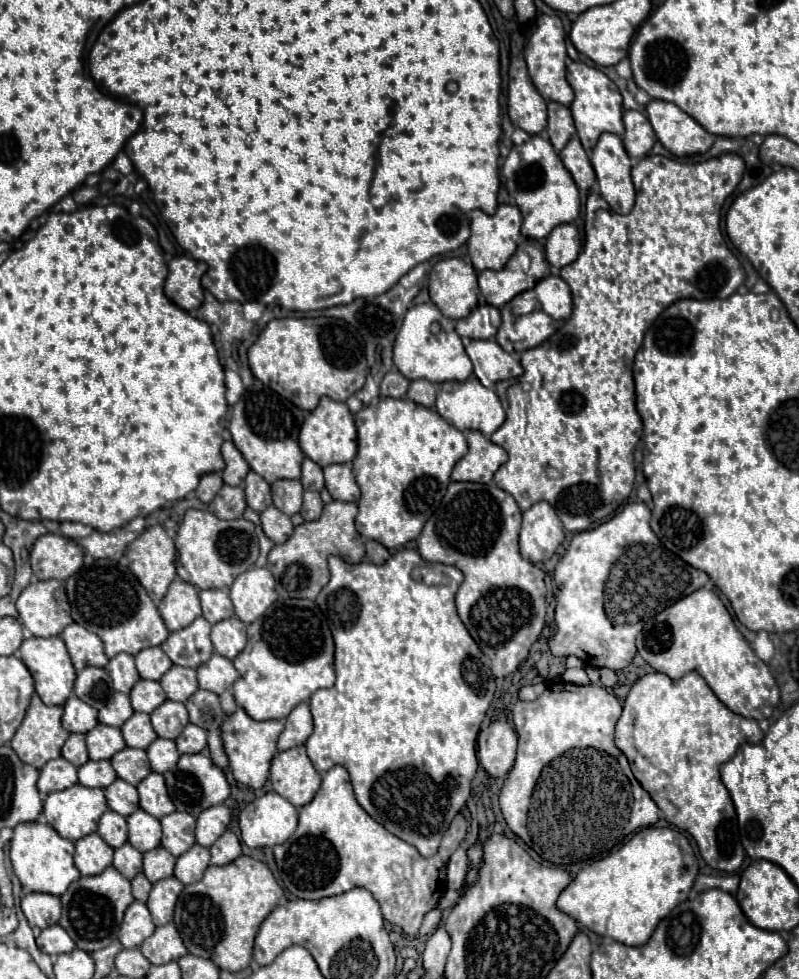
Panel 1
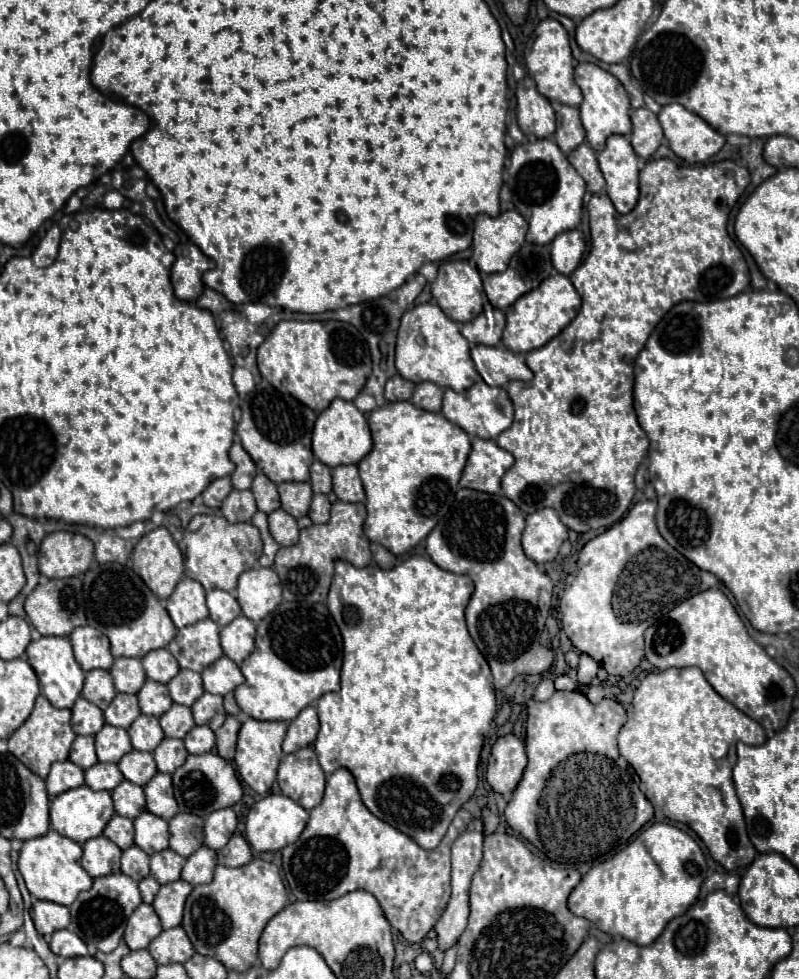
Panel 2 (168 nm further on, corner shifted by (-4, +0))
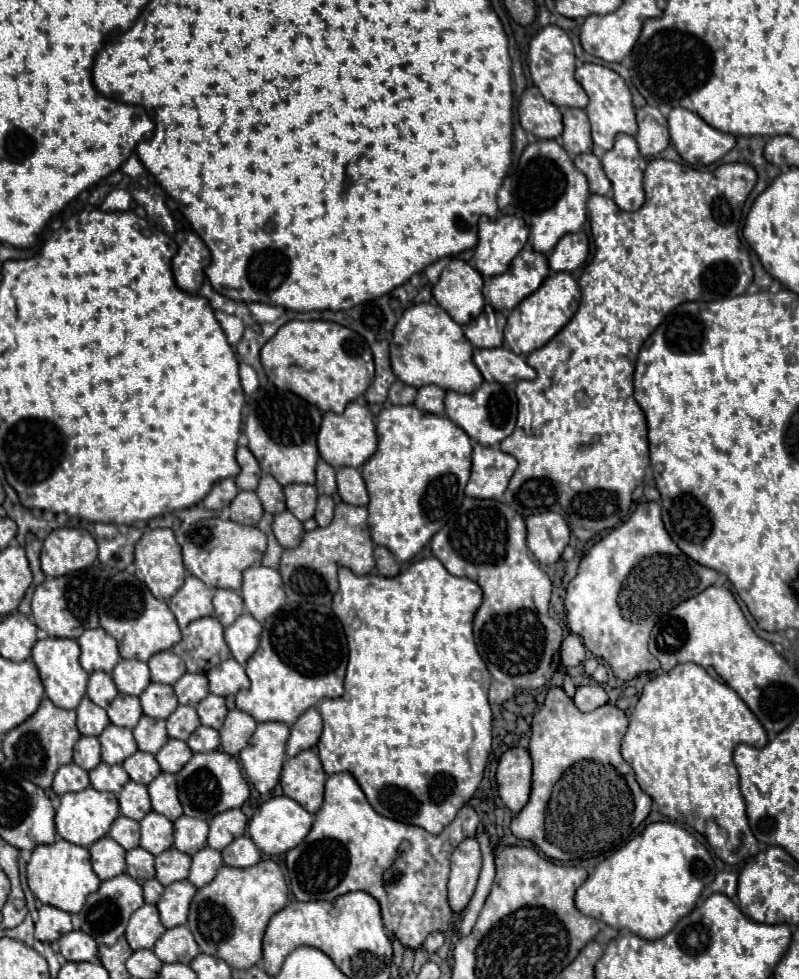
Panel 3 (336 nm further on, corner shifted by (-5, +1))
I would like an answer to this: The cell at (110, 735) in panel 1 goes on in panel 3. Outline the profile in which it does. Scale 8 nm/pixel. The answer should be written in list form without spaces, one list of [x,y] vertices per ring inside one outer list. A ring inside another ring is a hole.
[[[110,724],[104,728],[98,740],[102,744],[102,762],[106,764],[122,764],[128,756],[132,756],[138,750],[130,728]]]

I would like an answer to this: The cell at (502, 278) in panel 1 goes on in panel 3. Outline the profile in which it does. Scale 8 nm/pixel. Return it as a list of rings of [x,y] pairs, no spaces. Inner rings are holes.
[[[530,248],[530,266],[524,262],[516,264],[514,260],[508,272],[488,278],[484,282],[484,290],[494,310],[508,312],[528,294],[536,292],[548,274],[550,274],[548,258],[542,252],[536,252]]]

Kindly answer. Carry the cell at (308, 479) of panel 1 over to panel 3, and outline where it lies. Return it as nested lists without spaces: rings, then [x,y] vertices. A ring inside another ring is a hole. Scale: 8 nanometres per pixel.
[[[318,460],[318,466],[316,466],[316,490],[318,494],[328,494],[328,496],[336,492],[334,468],[324,460]]]

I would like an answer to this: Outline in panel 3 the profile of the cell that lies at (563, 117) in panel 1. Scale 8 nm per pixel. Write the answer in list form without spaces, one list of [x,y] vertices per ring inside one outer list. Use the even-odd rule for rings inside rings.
[[[560,108],[564,116],[564,132],[562,132],[562,148],[570,156],[578,156],[582,152],[592,150],[590,138],[590,122],[584,110],[580,108]]]

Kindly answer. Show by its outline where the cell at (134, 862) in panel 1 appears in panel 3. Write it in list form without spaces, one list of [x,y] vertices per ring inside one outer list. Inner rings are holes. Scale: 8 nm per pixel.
[[[140,846],[132,848],[126,852],[126,868],[126,872],[142,884],[142,880],[150,880],[154,876],[154,856]]]

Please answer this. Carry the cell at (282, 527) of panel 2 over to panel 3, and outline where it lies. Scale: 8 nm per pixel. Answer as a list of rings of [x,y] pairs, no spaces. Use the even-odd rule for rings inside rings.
[[[282,510],[280,514],[274,514],[274,536],[284,548],[296,548],[304,536],[302,522],[290,512]]]

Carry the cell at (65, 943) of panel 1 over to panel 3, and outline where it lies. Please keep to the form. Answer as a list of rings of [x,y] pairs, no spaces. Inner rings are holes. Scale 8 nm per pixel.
[[[80,930],[62,934],[58,944],[60,944],[60,954],[66,960],[72,960],[72,962],[84,962],[84,960],[96,962],[98,960],[98,946],[96,946],[94,938]]]

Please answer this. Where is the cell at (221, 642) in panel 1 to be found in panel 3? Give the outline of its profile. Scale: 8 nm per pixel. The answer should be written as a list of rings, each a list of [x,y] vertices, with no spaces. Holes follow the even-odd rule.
[[[242,614],[232,626],[224,630],[226,644],[232,652],[232,656],[244,664],[258,648],[262,626],[258,620],[254,620],[250,614]]]

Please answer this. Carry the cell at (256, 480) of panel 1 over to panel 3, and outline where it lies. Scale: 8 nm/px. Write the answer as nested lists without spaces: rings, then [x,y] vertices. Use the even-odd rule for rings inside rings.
[[[262,476],[260,478],[260,484],[256,488],[256,494],[262,502],[262,508],[270,514],[276,514],[276,512],[282,512],[286,508],[284,504],[284,494],[282,494],[282,486],[276,482],[276,478],[272,476]]]

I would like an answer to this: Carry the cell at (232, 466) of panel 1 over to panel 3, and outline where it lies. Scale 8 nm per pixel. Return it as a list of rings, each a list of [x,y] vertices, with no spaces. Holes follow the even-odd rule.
[[[240,446],[236,452],[236,462],[242,468],[240,474],[236,476],[236,486],[240,490],[256,490],[262,472],[260,472],[260,466],[258,466],[254,454],[246,446]]]

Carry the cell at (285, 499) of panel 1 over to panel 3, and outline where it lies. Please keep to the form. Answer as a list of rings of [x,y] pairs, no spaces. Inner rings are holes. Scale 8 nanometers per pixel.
[[[288,484],[284,486],[286,496],[286,508],[296,514],[302,522],[314,516],[316,510],[316,488],[312,484]]]

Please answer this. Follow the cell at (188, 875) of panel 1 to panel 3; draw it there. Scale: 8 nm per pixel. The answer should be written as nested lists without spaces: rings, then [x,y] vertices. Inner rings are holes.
[[[204,846],[202,850],[198,850],[194,856],[192,856],[192,866],[190,866],[190,874],[188,874],[188,880],[196,886],[196,888],[202,888],[204,884],[208,884],[218,868],[222,866],[222,856],[218,850],[212,850],[208,846]]]

